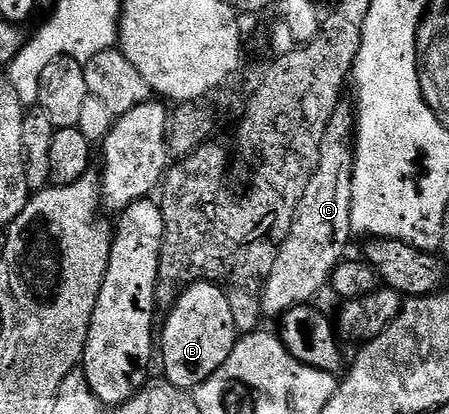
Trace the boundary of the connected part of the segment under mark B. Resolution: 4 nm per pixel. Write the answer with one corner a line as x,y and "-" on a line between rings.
193,283
169,308
167,315
170,316
166,324
160,327
160,363
162,359
165,382
173,387
197,389
234,351
236,332
229,294
213,283

